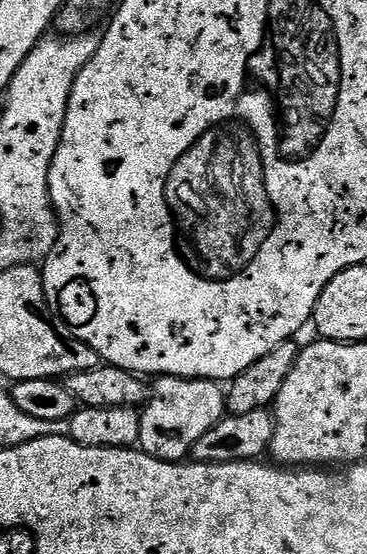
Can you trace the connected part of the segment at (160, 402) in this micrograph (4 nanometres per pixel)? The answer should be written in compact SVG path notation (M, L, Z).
M171 375L155 378L150 397L140 411L142 420L137 446L166 463L185 460L193 452L196 441L227 414L226 391L218 387L221 386L213 379L181 379Z

